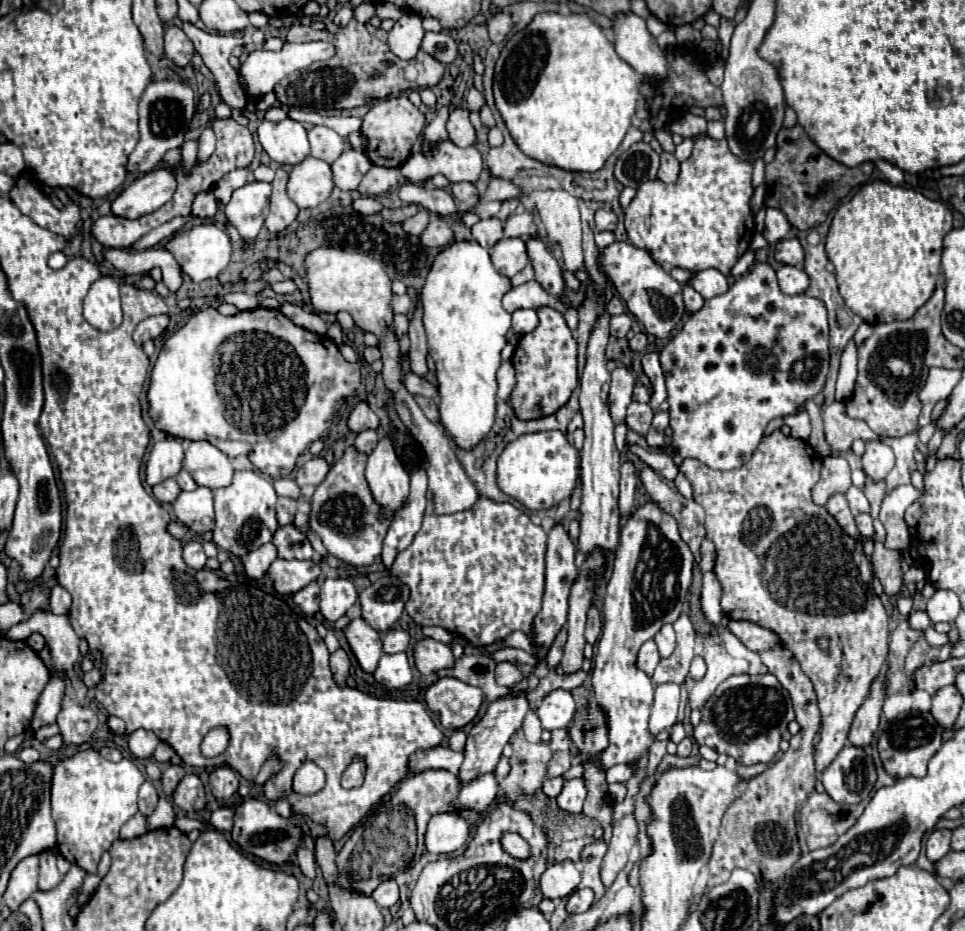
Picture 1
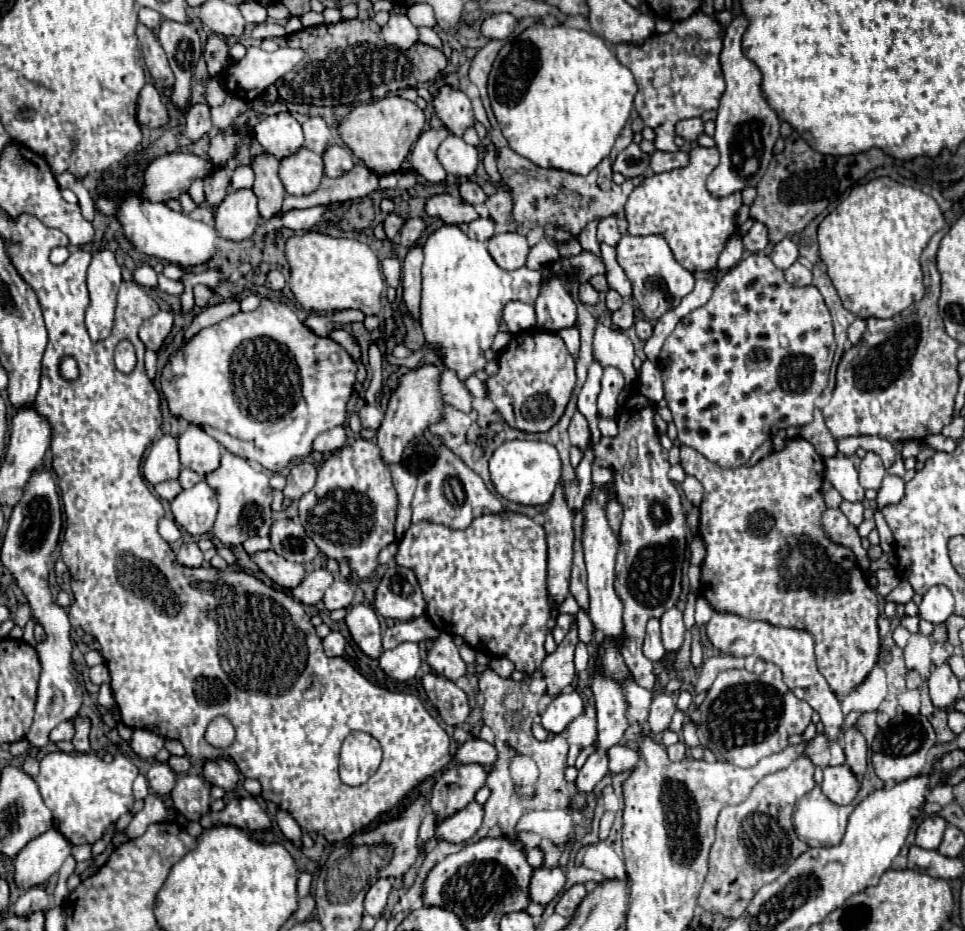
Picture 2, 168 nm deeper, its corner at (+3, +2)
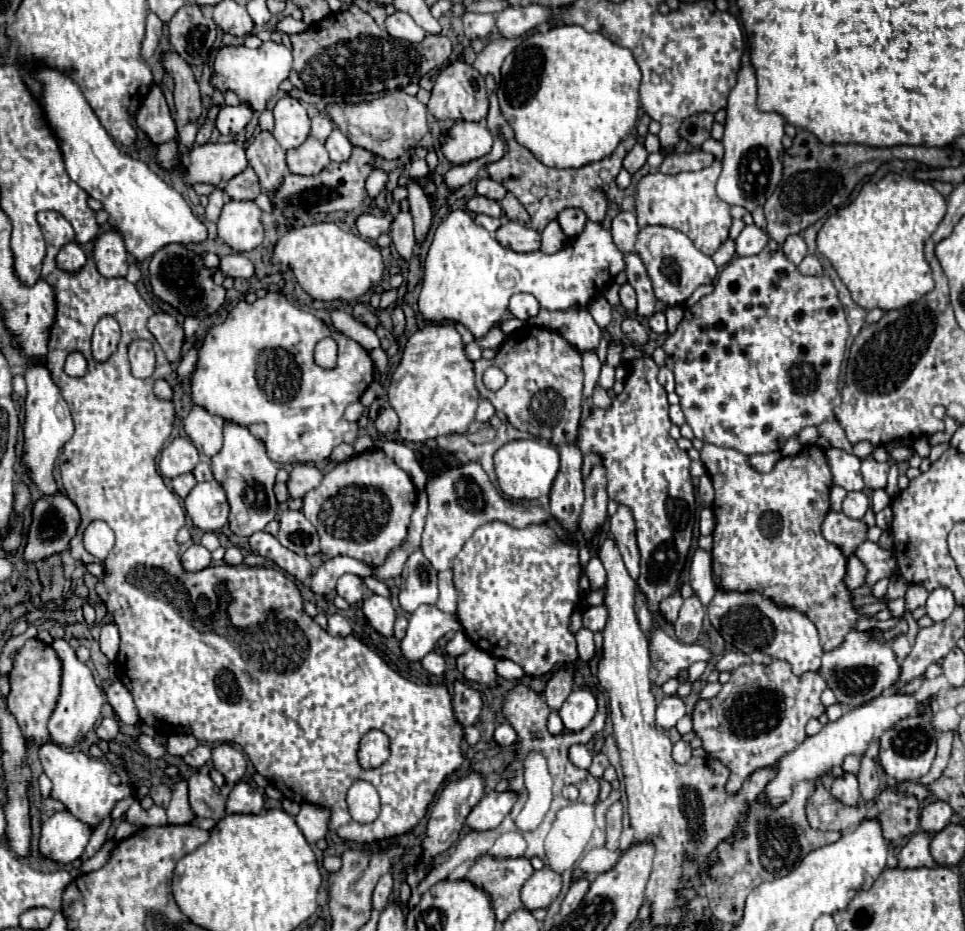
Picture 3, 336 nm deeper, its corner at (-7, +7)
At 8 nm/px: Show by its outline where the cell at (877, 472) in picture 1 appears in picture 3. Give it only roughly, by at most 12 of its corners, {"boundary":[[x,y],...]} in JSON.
{"boundary":[[873,457],[861,463],[861,475],[869,489],[887,485],[889,463]]}

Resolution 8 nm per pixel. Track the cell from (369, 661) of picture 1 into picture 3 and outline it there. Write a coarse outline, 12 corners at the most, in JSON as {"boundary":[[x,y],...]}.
{"boundary":[[371,595],[363,613],[371,627],[393,635],[395,609],[389,599]]}

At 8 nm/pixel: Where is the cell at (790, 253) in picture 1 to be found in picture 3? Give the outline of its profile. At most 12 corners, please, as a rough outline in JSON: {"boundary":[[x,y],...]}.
{"boundary":[[789,235],[783,251],[799,265],[807,255],[807,245],[799,235]]}

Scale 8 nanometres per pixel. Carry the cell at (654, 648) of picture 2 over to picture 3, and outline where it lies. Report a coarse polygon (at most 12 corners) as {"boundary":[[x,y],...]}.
{"boundary":[[679,591],[659,603],[669,623],[677,619],[683,597]]}

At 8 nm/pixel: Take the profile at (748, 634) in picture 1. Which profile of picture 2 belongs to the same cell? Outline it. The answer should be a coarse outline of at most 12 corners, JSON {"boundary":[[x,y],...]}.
{"boundary":[[715,612],[707,636],[731,656],[757,656],[825,726],[830,766],[845,764],[843,712],[803,630]]}

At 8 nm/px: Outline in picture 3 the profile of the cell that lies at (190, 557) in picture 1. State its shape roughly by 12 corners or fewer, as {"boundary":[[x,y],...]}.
{"boundary":[[191,545],[181,555],[185,571],[195,573],[211,565],[203,545]]}

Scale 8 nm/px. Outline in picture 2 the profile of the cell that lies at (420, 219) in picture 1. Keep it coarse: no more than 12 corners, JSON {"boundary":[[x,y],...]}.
{"boundary":[[395,214],[385,218],[387,238],[397,240],[405,218]]}

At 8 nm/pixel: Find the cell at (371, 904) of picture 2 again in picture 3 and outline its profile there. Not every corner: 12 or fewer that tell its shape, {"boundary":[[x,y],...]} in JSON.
{"boundary":[[385,873],[373,891],[373,909],[381,911],[387,905],[393,877]]}

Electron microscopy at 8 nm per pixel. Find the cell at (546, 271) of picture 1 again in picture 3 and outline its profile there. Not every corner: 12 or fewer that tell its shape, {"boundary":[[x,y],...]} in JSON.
{"boundary":[[545,311],[529,323],[561,333],[581,353],[597,351],[589,311]]}

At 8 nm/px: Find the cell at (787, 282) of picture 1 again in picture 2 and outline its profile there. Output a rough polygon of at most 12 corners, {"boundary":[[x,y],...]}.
{"boundary":[[795,262],[785,270],[793,286],[809,286],[811,270]]}

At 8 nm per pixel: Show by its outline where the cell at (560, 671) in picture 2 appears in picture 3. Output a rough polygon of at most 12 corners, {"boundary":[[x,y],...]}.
{"boundary":[[559,669],[547,683],[543,697],[559,711],[573,691],[573,671]]}

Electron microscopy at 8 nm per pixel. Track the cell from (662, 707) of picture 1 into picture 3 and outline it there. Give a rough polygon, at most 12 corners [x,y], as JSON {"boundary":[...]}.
{"boundary":[[663,697],[655,725],[669,731],[685,715],[681,697]]}

